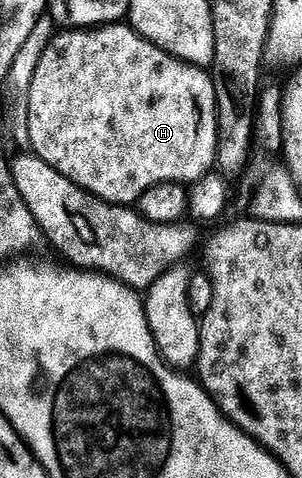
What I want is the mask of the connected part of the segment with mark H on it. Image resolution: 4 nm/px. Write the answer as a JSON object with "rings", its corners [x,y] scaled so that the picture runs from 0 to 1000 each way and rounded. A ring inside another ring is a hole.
{"rings":[[[430,48],[344,50],[325,59],[272,63],[209,63],[182,71],[159,88],[159,100],[136,113],[119,153],[109,155],[106,178],[86,199],[89,285],[103,291],[99,316],[136,328],[175,356],[215,364],[215,372],[238,377],[255,389],[295,397],[321,414],[354,418],[364,427],[411,431],[457,429],[467,406],[533,381],[642,387],[649,377],[682,368],[712,351],[719,322],[719,222],[712,220],[712,172],[695,149],[642,134],[619,134],[606,126],[566,117],[533,105],[507,88],[464,75]]]}

